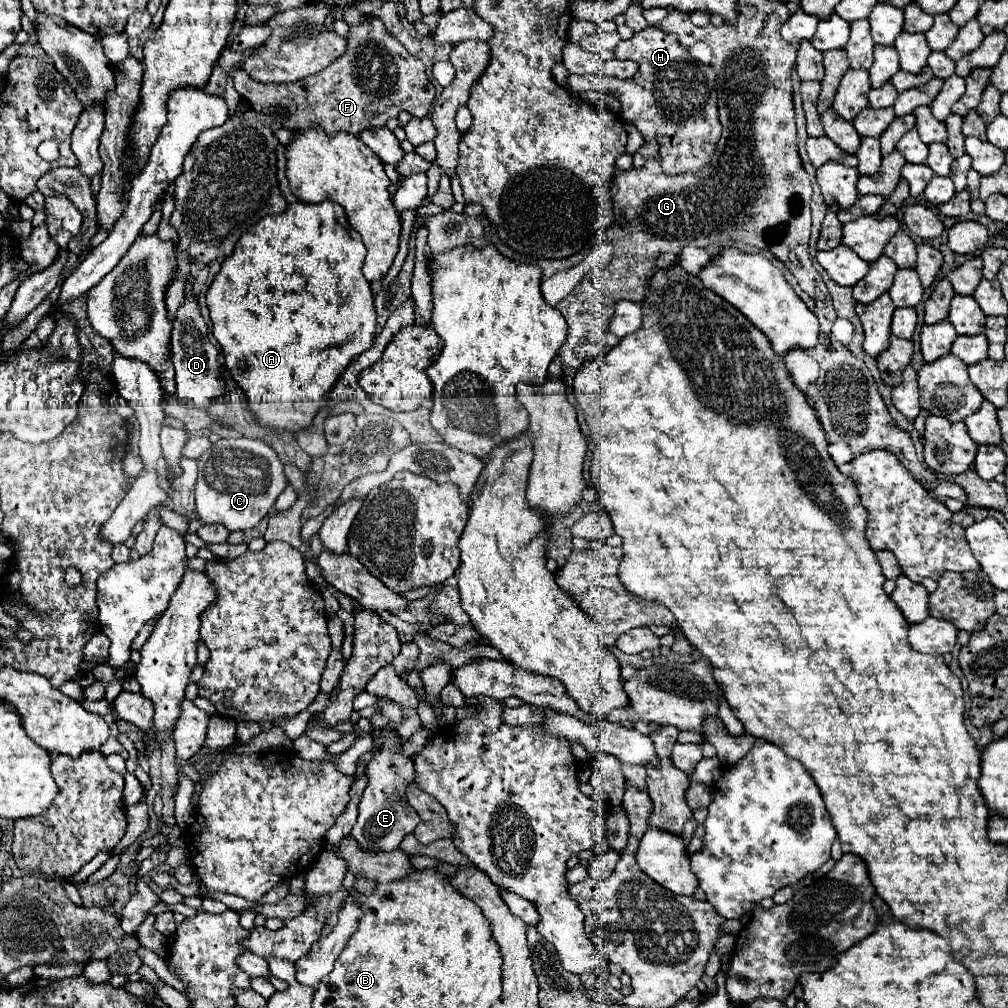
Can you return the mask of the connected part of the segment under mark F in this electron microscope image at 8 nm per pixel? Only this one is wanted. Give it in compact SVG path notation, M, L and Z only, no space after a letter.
M364 16L360 24L350 24L344 38L348 40L344 56L338 56L318 74L292 84L260 84L244 70L236 70L234 86L256 112L272 112L276 106L288 108L290 116L284 128L320 128L328 136L338 132L360 134L364 128L384 126L390 118L398 118L400 110L408 110L416 118L430 112L434 86L426 76L424 64L386 30L380 18Z

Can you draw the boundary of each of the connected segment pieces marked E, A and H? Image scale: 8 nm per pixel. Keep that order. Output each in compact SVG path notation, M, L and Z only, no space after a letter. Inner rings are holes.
M378 696L376 702L378 712L370 718L370 736L374 738L376 752L372 752L372 760L366 764L366 778L368 786L358 806L358 822L352 828L352 836L358 840L362 848L372 850L396 850L402 838L420 824L418 812L406 802L406 786L414 782L414 758L402 752L404 738L398 734L398 726L406 720L404 706L390 698ZM404 794L404 796L402 796Z
M296 202L296 204L288 206L288 210L284 214L262 218L258 224L254 224L240 238L240 242L236 244L232 256L222 262L220 272L216 274L214 282L210 284L210 288L206 292L206 304L208 304L210 320L212 320L212 334L218 340L218 344L222 346L222 354L226 358L224 364L230 370L232 378L236 380L236 384L244 390L244 394L248 398L248 408L256 414L256 418L260 420L262 426L284 428L284 430L290 430L290 432L296 432L296 430L302 430L302 428L310 426L310 422L312 422L314 414L318 412L318 408L324 406L326 396L328 396L330 388L334 386L336 378L344 372L344 368L350 364L352 358L360 356L374 342L376 310L374 310L370 284L366 282L366 278L362 274L362 266L364 266L364 258L366 258L366 246L364 246L362 238L352 228L348 228L348 226L344 226L340 222L348 222L346 220L346 212L344 212L344 208L340 204L334 204L334 202L320 202L320 204Z
M656 26L636 32L626 42L622 40L614 48L614 54L634 60L640 66L638 74L628 80L600 78L598 92L616 96L620 100L620 116L634 124L646 142L658 142L664 174L678 176L704 168L708 160L712 160L722 136L712 66L694 60L690 52L678 44L676 36L664 34Z

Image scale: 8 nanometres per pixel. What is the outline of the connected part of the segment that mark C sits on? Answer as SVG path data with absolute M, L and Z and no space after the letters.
M220 438L198 460L196 512L206 524L222 524L230 532L254 528L284 490L286 476L278 454L262 440Z

